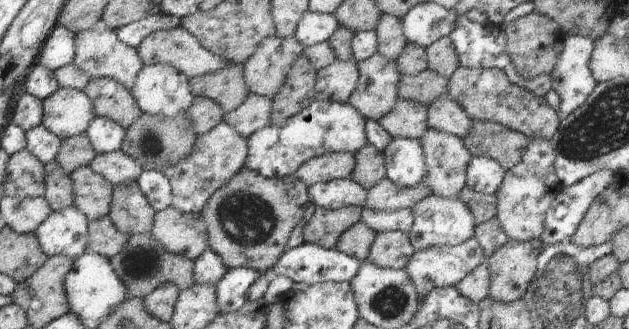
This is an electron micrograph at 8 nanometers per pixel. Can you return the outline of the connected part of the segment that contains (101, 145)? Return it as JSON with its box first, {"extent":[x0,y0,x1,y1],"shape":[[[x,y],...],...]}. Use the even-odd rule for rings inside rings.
{"extent":[86,117,125,154],"shape":[[[94,117],[86,133],[96,154],[120,151],[125,128],[106,117]]]}

